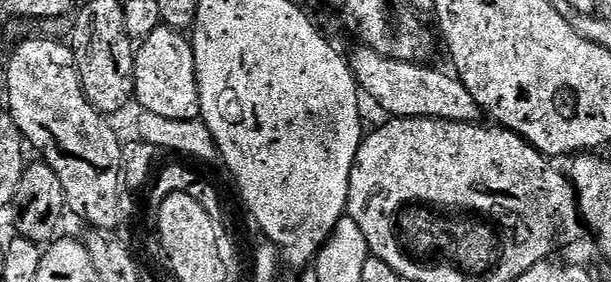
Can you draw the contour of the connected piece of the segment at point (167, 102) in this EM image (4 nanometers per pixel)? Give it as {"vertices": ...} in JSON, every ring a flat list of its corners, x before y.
{"vertices":[[160,25,157,30,153,32,149,36,149,38,145,41,140,43,138,50,136,51,136,58,135,58,135,95,136,95,136,103,141,104,141,108,146,112,151,112,153,114,158,114,161,118,170,118,174,121,185,121,185,120,194,120,198,119,201,114,201,107,199,104,199,83,198,83,198,76,196,74,196,64,195,64,195,52,194,52,194,45,192,41,187,37,184,33,181,33,178,29,173,29,168,27,167,25]]}

